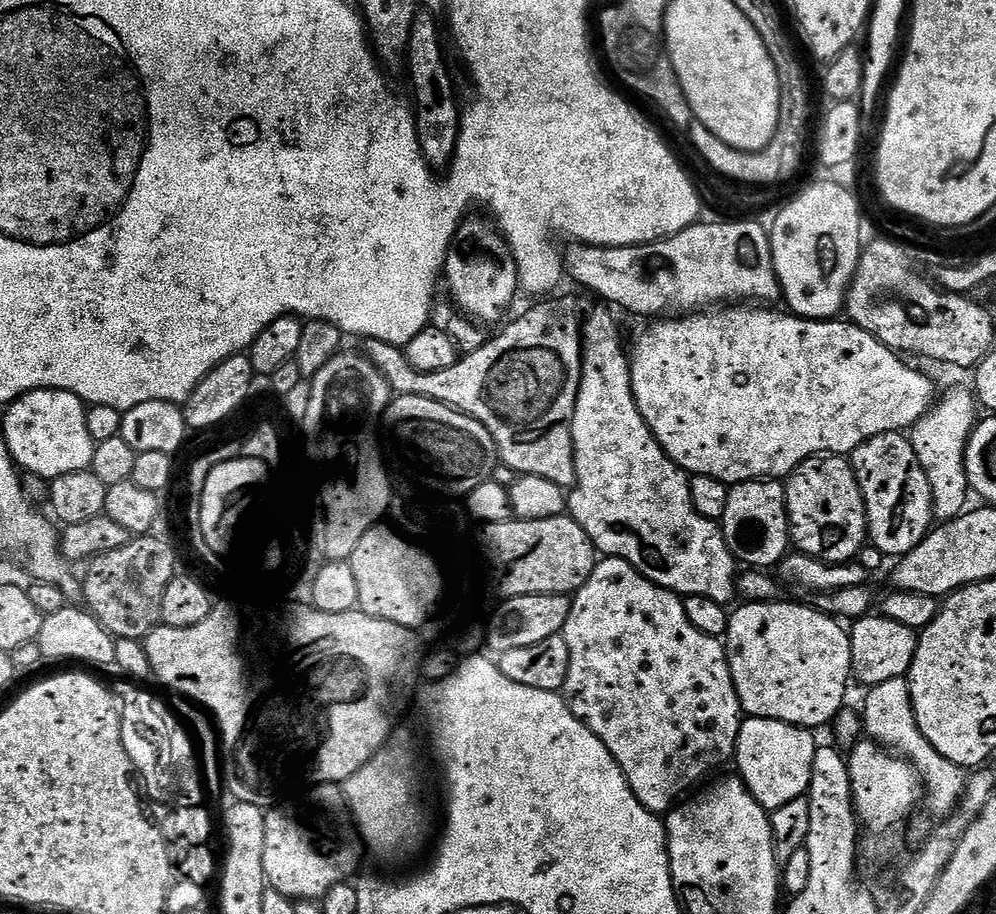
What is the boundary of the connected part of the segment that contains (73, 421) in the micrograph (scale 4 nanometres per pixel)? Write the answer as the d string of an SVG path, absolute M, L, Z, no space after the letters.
M39 388L12 401L7 405L5 412L8 413L4 416L2 435L6 438L8 452L17 469L25 473L28 471L32 476L41 476L45 482L57 480L62 474L87 472L91 469L96 441L90 438L90 430L86 430L88 408L84 401L78 399L74 394L57 388Z

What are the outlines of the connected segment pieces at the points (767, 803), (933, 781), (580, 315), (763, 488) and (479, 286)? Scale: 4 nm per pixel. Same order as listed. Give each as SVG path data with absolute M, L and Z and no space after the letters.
M748 716L741 723L734 764L740 767L739 779L764 808L771 810L786 806L786 802L794 802L794 798L807 793L818 747L818 741L812 736L815 735L807 728L770 718Z
M908 683L873 684L867 692L868 697L864 700L864 712L862 711L862 724L867 735L876 743L909 760L924 782L926 804L929 804L940 818L951 816L960 807L960 799L964 797L964 788L968 785L968 776L965 769L942 758L942 754L938 754L938 750L930 746L926 734L922 734L914 714Z
M578 297L551 300L537 303L540 304L537 308L518 317L497 340L489 339L473 352L461 355L456 364L436 372L419 372L408 363L404 348L395 348L381 340L367 341L366 354L373 364L379 366L391 389L399 395L429 396L469 414L479 413L479 408L493 412L512 435L511 463L521 473L550 478L550 482L558 482L558 486L568 490L576 484L576 442L572 437L572 419L576 413L580 383L584 377L582 329L586 319L584 320L584 304Z
M765 478L763 480L747 480L744 484L731 485L726 514L722 521L724 536L732 552L741 565L751 566L756 570L768 570L780 562L790 552L790 525L788 522L788 493L785 485L776 478Z
M469 215L456 234L455 243L458 248L460 244L460 256L464 261L460 268L447 269L446 280L448 276L448 288L452 291L453 302L468 318L484 325L503 318L504 311L515 302L516 291L521 291L522 285L516 260L512 257L512 250L503 231L487 215L476 215Z

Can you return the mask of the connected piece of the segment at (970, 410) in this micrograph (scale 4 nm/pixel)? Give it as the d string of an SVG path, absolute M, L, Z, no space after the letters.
M971 387L956 388L948 393L910 429L910 439L918 454L920 465L926 470L932 486L932 504L937 521L954 519L965 511L970 487L964 455L967 444L978 423L978 397Z

